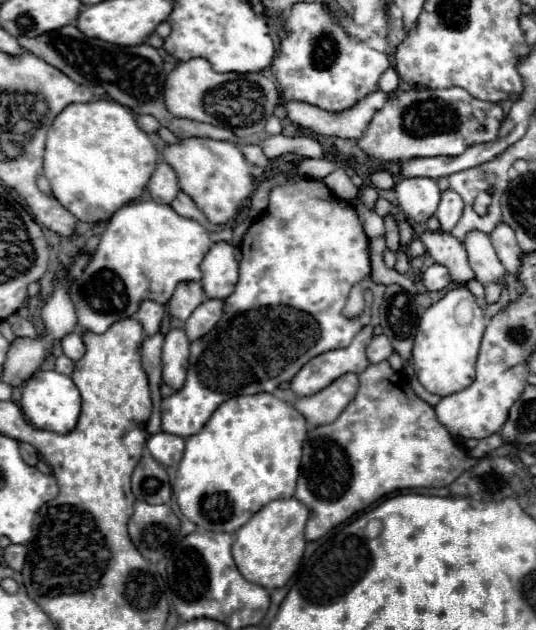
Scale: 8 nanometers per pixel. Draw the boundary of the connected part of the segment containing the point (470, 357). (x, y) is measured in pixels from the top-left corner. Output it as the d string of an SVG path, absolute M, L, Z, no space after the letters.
M465 286L449 290L439 302L423 312L413 342L413 368L417 380L425 386L425 390L429 390L431 394L449 396L473 382L475 362L485 326L487 318L483 316L483 310L477 306L473 294Z

